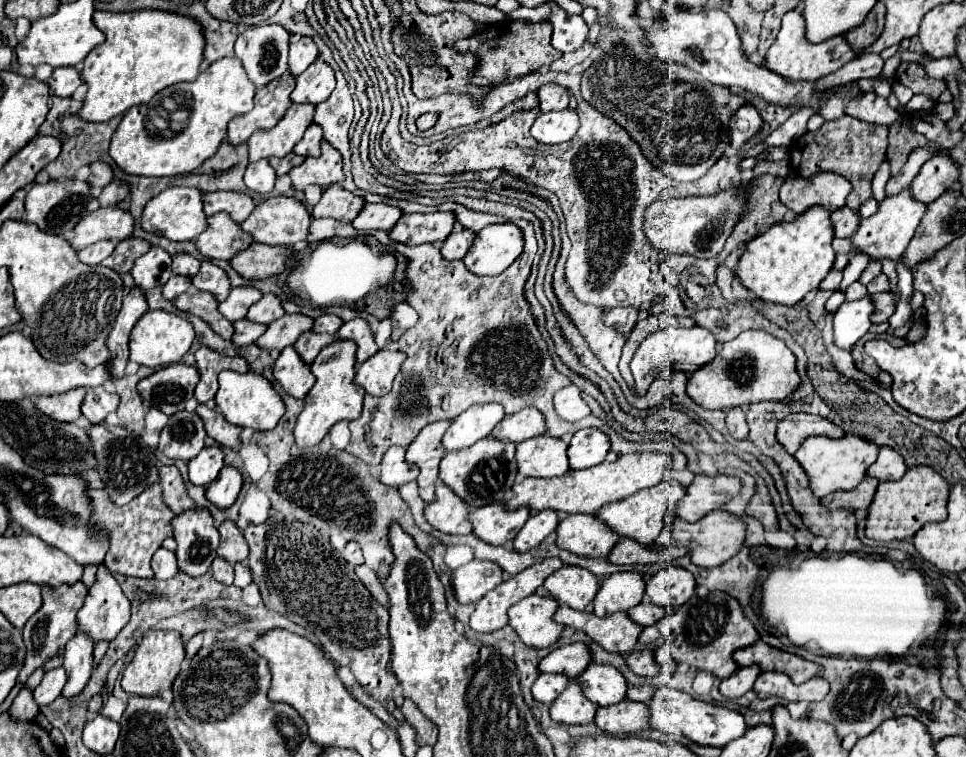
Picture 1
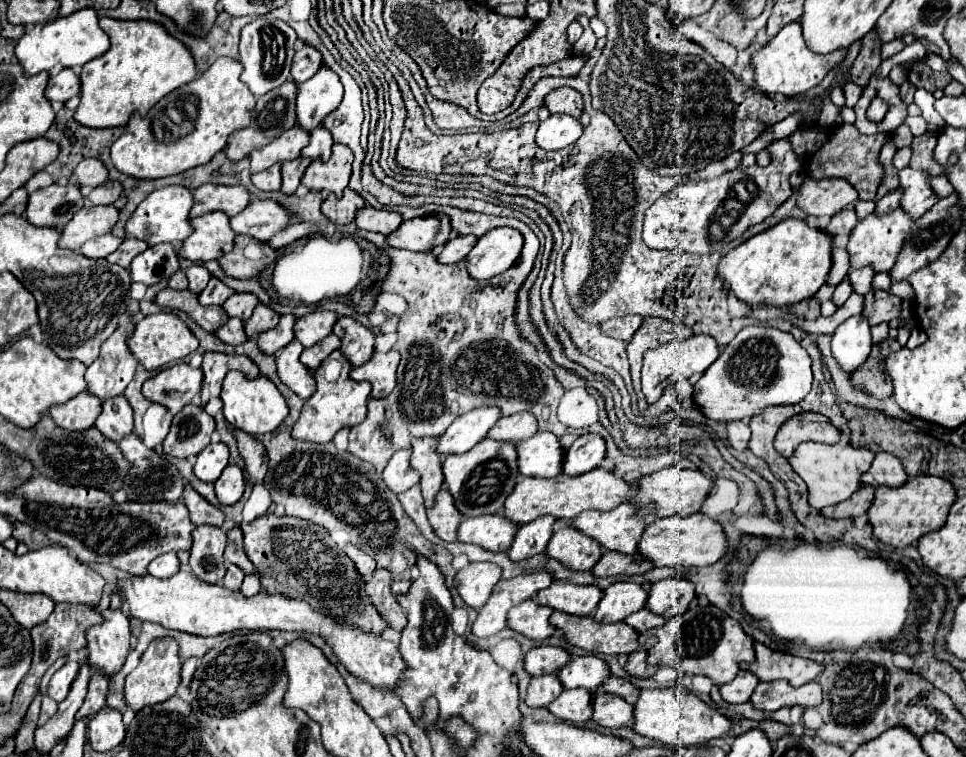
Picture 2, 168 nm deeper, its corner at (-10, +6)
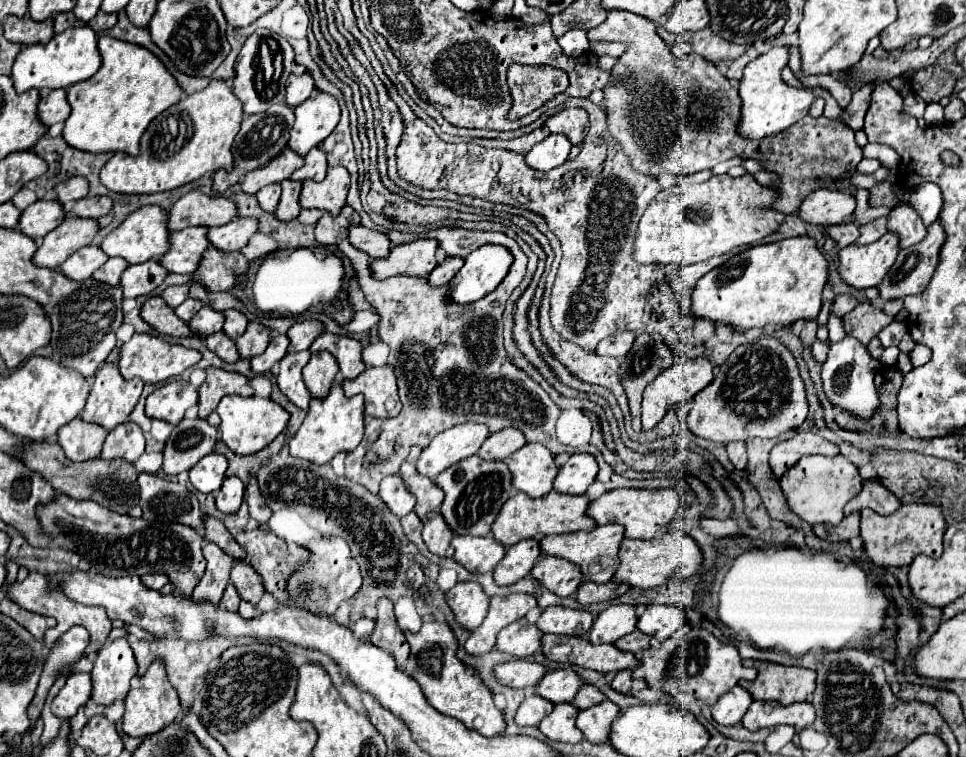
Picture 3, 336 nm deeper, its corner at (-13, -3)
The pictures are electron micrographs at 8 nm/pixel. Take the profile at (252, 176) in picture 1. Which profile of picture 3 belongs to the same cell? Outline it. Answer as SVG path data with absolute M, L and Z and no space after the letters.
M268 184L262 190L258 190L256 198L258 198L260 208L266 212L274 212L278 206L278 200L280 200L280 192L282 192L280 184Z

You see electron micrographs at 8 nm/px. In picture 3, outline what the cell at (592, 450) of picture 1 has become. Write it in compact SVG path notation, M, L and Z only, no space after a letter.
M588 452L572 454L570 460L560 468L554 482L554 490L564 494L584 494L596 480L596 474L598 474L596 456Z

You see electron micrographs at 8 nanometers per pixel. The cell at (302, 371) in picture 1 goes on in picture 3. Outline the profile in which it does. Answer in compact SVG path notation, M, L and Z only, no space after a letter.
M292 352L286 354L280 360L280 372L278 372L278 388L302 410L308 410L308 402L310 402L310 390L306 388L304 380L302 380L302 368L308 362L310 352Z

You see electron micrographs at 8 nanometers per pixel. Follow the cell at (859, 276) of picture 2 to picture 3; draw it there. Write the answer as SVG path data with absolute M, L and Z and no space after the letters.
M838 294L838 296L834 298L832 312L834 312L834 314L844 316L844 314L848 314L850 310L854 310L858 304L860 304L860 300L858 300L858 298L854 298L854 296L850 296L850 294Z

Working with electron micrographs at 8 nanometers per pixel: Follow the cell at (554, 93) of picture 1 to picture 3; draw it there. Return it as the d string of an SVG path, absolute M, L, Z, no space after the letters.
M564 108L546 120L552 134L568 134L572 144L580 144L590 126L588 114L582 108Z

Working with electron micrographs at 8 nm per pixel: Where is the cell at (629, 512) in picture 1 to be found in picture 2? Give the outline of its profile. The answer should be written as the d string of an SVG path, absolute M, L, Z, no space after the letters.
M621 503L617 509L605 513L579 513L569 521L569 525L595 539L607 551L633 555L637 551L639 537L651 519L651 513L645 513L645 509L637 511L631 503Z

